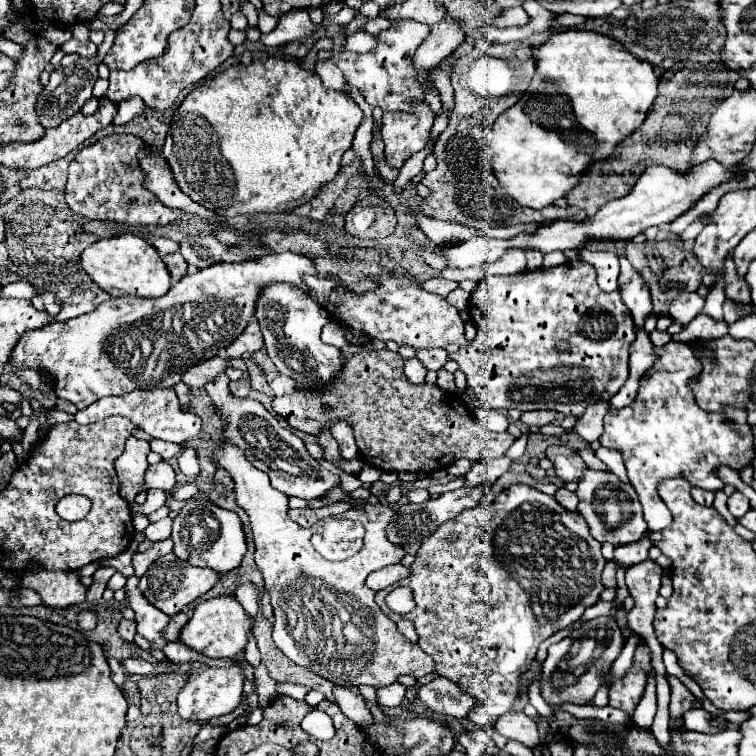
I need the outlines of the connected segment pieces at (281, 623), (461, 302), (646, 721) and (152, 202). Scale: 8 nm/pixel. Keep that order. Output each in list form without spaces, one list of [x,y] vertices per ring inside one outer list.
[[[222,442],[214,452],[214,460],[234,478],[236,502],[250,518],[256,542],[254,560],[262,572],[270,604],[274,606],[272,638],[292,662],[346,688],[382,688],[404,674],[422,678],[428,672],[434,672],[432,658],[398,632],[396,624],[374,602],[376,592],[366,586],[366,576],[370,572],[396,564],[406,554],[402,546],[388,542],[386,526],[394,516],[394,510],[388,504],[370,506],[368,502],[362,502],[362,512],[348,510],[342,516],[319,520],[306,530],[288,518],[288,496],[274,490],[268,474],[254,468],[244,458],[244,452]]]
[[[456,288],[456,290],[452,290],[452,292],[446,296],[446,300],[448,300],[454,308],[458,308],[458,310],[466,310],[468,298],[470,298],[470,294],[464,292],[462,288]]]
[[[653,671],[647,677],[647,686],[645,688],[645,692],[634,711],[634,723],[643,728],[650,728],[653,723],[656,711],[656,679],[655,671]]]
[[[110,134],[82,148],[68,168],[66,202],[68,208],[90,220],[114,220],[130,226],[166,226],[180,222],[186,214],[164,206],[156,194],[144,188],[144,170],[140,170],[138,152],[150,146],[134,134]]]

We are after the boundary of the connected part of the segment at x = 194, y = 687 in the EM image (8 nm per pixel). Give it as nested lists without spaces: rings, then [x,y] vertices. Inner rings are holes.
[[[234,662],[230,668],[212,668],[212,666],[196,668],[192,670],[188,684],[178,694],[178,714],[186,720],[198,720],[198,722],[208,722],[210,718],[230,714],[240,706],[244,698],[242,692],[244,682],[246,676],[242,662]]]

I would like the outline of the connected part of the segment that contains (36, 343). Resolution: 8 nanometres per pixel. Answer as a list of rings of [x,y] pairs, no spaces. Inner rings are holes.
[[[294,252],[268,254],[256,260],[244,262],[220,262],[212,264],[192,276],[184,276],[176,286],[168,290],[168,294],[160,298],[110,298],[102,302],[94,312],[82,314],[78,318],[70,318],[66,322],[52,322],[48,326],[28,330],[18,340],[10,362],[14,366],[26,366],[32,370],[42,370],[54,378],[54,392],[62,400],[70,400],[78,406],[78,410],[88,408],[104,396],[120,396],[132,390],[154,390],[154,388],[174,388],[182,382],[182,370],[192,368],[202,360],[210,360],[218,356],[220,348],[228,348],[248,326],[250,318],[256,312],[256,302],[264,286],[274,282],[294,284],[298,290],[308,292],[302,276],[316,274],[316,266],[312,258]],[[132,350],[140,352],[142,362],[130,362]]]

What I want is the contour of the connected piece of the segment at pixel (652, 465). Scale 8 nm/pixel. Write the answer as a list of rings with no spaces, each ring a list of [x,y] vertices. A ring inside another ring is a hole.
[[[670,342],[666,348],[656,348],[656,354],[660,354],[660,360],[656,360],[656,364],[652,366],[650,378],[640,380],[640,390],[638,390],[636,400],[618,412],[608,412],[604,418],[604,434],[600,436],[600,446],[606,446],[606,448],[612,446],[622,452],[630,484],[634,486],[634,490],[640,498],[640,504],[644,508],[644,518],[646,518],[650,532],[664,530],[666,526],[670,526],[670,510],[662,502],[660,494],[656,490],[656,486],[664,478],[684,478],[684,480],[696,484],[698,488],[714,492],[714,490],[724,488],[722,480],[714,474],[714,470],[720,464],[728,464],[734,470],[742,470],[754,458],[754,450],[752,450],[754,436],[746,424],[744,410],[728,408],[724,414],[710,414],[696,406],[694,396],[688,388],[688,380],[700,374],[700,362],[692,354],[690,346],[684,342]],[[726,418],[730,420],[730,424],[724,424]]]

